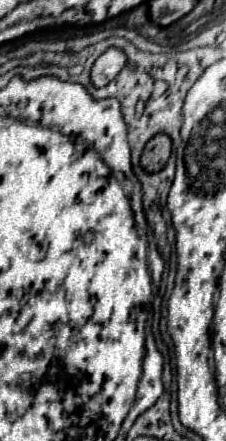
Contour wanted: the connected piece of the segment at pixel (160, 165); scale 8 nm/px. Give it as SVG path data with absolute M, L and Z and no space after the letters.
M156 135L148 141L148 145L144 147L140 165L148 171L148 173L156 173L162 171L170 159L172 153L172 141L168 135Z

